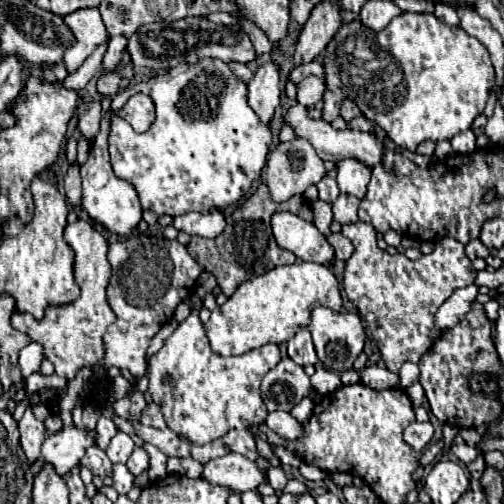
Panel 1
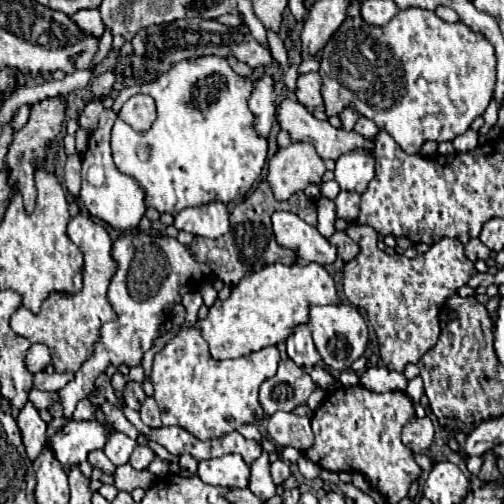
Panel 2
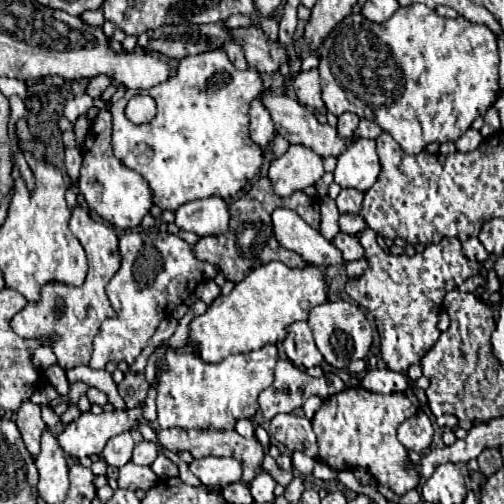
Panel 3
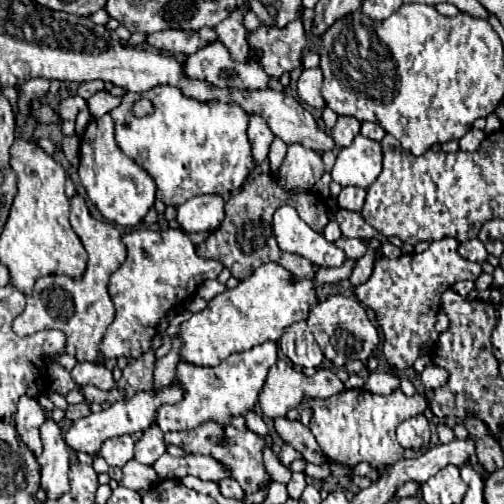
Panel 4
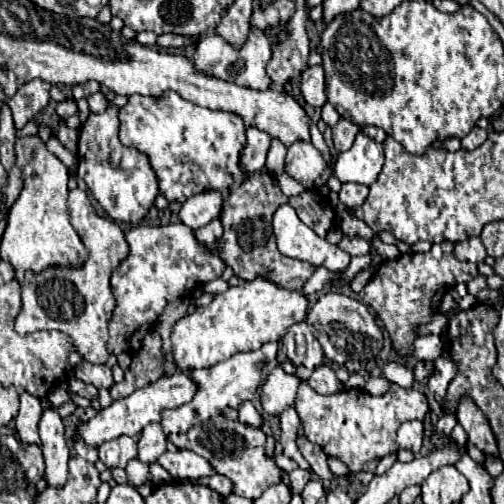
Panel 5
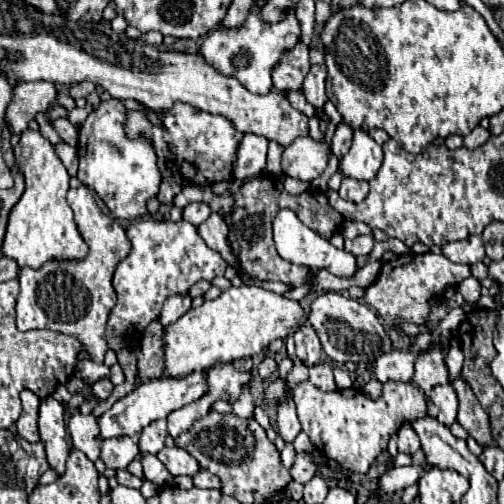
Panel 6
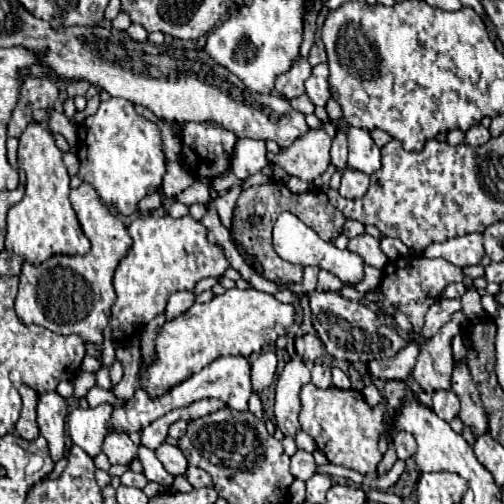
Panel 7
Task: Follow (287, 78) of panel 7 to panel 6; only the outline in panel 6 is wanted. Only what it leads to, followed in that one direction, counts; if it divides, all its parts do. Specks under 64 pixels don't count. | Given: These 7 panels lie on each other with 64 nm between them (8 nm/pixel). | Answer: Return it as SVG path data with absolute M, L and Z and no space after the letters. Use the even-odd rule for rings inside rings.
M298 40L298 44L292 50L286 50L280 58L280 62L272 70L272 82L274 88L280 92L288 90L300 90L302 80L308 74L308 46Z

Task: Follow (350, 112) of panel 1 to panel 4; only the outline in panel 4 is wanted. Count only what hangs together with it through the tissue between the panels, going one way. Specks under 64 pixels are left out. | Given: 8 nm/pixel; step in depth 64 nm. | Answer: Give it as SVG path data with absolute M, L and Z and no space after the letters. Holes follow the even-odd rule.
M338 116L338 122L332 128L332 138L340 148L346 148L348 144L352 144L358 132L360 132L360 122L354 116Z

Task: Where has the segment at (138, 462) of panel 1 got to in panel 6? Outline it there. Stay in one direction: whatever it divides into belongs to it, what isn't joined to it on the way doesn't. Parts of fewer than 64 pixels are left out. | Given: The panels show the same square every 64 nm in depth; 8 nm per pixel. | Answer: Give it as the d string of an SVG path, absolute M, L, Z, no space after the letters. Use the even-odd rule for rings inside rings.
M156 420L152 424L148 424L144 430L142 430L142 436L140 436L140 454L146 456L146 454L158 454L164 446L164 438L166 438L166 420Z

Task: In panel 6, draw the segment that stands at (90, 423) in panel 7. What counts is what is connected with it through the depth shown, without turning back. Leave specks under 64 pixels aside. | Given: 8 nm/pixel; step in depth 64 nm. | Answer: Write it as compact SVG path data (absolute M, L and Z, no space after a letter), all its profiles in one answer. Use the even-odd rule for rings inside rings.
M74 412L70 418L70 436L74 442L74 448L86 454L92 462L100 456L100 440L96 440L96 418L92 414Z

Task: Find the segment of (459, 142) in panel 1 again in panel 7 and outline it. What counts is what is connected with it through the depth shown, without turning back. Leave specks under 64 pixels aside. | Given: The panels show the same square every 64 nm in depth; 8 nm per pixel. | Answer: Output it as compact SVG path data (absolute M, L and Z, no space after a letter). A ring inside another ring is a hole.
M478 124L478 126L472 126L468 132L466 132L466 138L464 138L464 144L468 144L468 146L482 146L482 144L486 144L490 140L490 132L488 132L488 128L484 128L482 124Z

